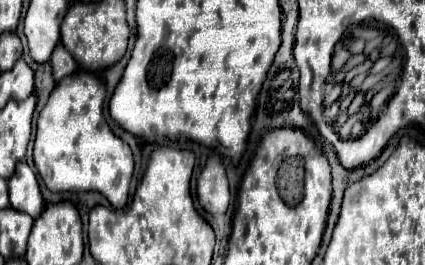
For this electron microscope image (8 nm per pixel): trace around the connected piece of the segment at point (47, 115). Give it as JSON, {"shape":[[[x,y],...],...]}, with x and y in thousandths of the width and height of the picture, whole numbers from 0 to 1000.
{"shape":[[[176,272],[144,302],[120,347],[87,453],[78,611],[120,725],[233,725],[271,785],[299,770],[313,664],[313,589],[304,551],[275,521],[247,438],[247,325],[219,272]]]}

